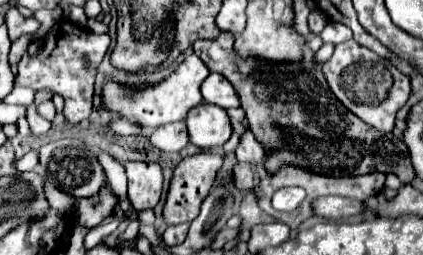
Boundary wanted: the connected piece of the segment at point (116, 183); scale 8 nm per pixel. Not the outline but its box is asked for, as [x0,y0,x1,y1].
[99,152,128,200]

